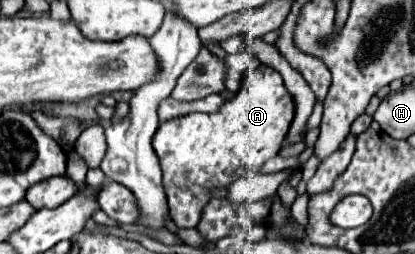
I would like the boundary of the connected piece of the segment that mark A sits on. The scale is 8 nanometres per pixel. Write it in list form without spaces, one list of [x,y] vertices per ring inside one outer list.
[[[261,64],[258,69],[244,73],[240,91],[232,99],[224,101],[216,113],[188,113],[162,123],[152,139],[152,145],[162,165],[162,185],[168,197],[172,221],[178,227],[196,227],[204,205],[210,201],[210,189],[228,187],[232,181],[242,177],[246,169],[254,167],[258,171],[264,161],[276,157],[294,119],[294,111],[294,99],[282,81],[282,75],[272,67]]]

